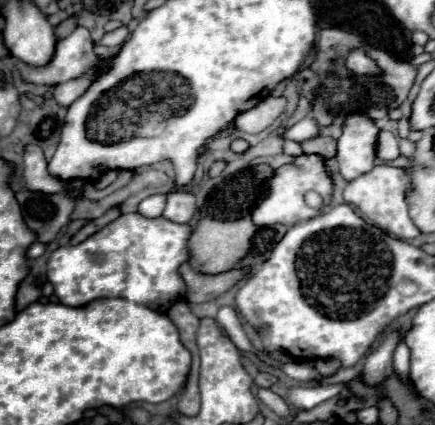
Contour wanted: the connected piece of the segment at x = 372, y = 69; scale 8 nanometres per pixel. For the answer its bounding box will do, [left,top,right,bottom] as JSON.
[346,50,378,74]

